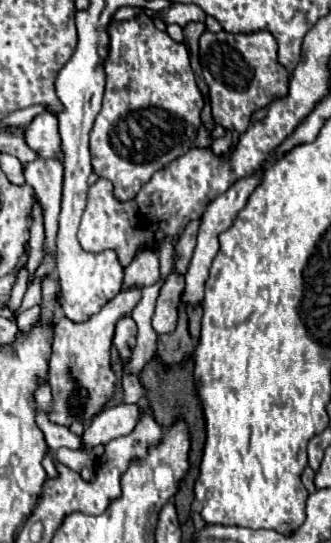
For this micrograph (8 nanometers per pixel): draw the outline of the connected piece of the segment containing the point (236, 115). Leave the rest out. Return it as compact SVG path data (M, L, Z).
M204 31L200 37L200 63L210 87L212 113L218 125L228 131L244 133L254 111L270 105L274 99L288 95L288 71L276 59L276 39L270 31L232 35L226 31Z

